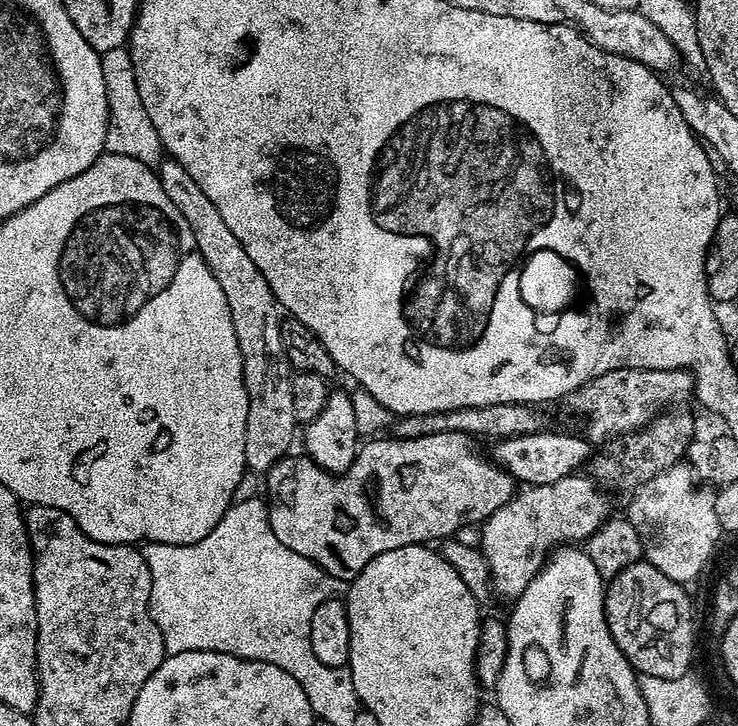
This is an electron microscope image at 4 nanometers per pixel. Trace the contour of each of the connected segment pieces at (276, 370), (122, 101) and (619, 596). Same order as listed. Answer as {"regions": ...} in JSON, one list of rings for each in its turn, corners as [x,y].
{"regions":[[[[175,166],[169,167],[162,179],[166,194],[170,194],[170,202],[178,206],[182,218],[186,218],[186,226],[190,226],[190,234],[194,234],[194,242],[198,246],[198,254],[202,254],[202,262],[206,262],[206,270],[210,270],[214,282],[218,282],[218,290],[222,290],[222,298],[226,298],[226,306],[230,306],[230,322],[234,322],[234,338],[238,338],[242,390],[246,398],[242,446],[245,457],[251,463],[253,460],[259,466],[263,465],[279,448],[291,441],[288,439],[292,436],[292,424],[297,423],[294,414],[294,374],[297,365],[293,364],[290,352],[286,350],[286,342],[282,342],[282,334],[278,330],[281,305],[270,286],[270,280],[254,262],[248,248],[234,238],[230,226],[226,226],[222,214],[214,210],[210,198],[206,198],[206,194],[202,194],[202,190],[186,178],[184,171]]],[[[114,47],[99,53],[98,70],[102,74],[104,148],[114,154],[134,158],[134,162],[142,162],[142,166],[147,168],[163,169],[166,164],[164,147],[154,126],[150,126],[150,118],[146,118],[146,110],[142,110],[142,102],[138,102],[138,90],[134,90],[134,78],[123,51]]],[[[645,560],[623,568],[609,581],[602,614],[609,636],[639,675],[675,679],[689,675],[694,656],[694,620],[687,589]]]]}

